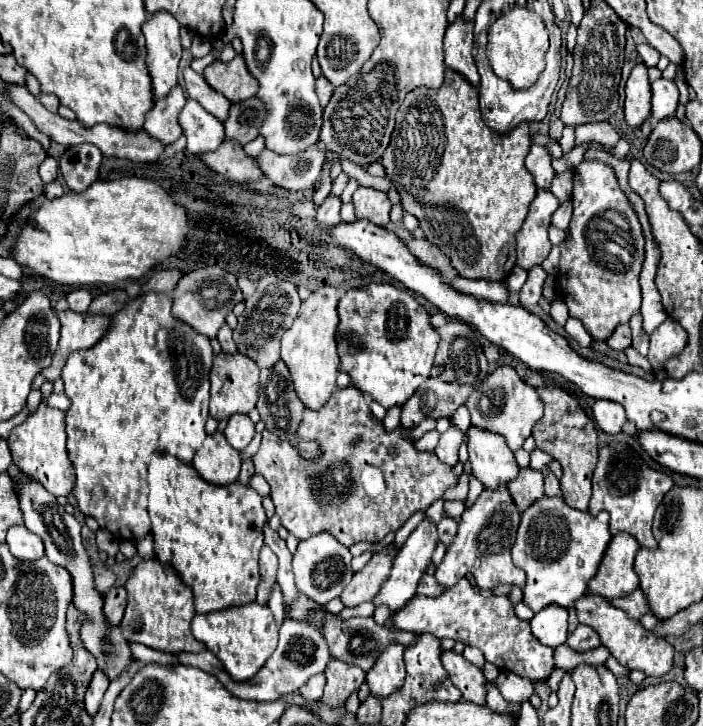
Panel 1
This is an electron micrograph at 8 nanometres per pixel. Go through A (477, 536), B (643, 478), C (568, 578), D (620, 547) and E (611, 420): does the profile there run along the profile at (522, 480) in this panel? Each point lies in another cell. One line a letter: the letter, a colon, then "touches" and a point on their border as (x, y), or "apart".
A: touches (512, 500)
B: apart
C: touches (532, 504)
D: apart
E: apart

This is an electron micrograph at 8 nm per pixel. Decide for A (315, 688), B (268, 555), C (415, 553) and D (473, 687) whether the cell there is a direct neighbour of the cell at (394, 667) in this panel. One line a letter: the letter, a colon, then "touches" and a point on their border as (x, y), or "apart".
A: apart
B: apart
C: apart
D: apart

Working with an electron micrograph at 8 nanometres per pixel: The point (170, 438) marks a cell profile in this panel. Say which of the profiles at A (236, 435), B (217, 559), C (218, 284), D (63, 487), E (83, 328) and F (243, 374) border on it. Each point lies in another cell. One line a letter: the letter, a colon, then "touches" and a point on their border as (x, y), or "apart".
A: apart
B: touches (147, 482)
C: touches (184, 322)
D: touches (67, 452)
E: touches (86, 348)
F: touches (209, 385)

